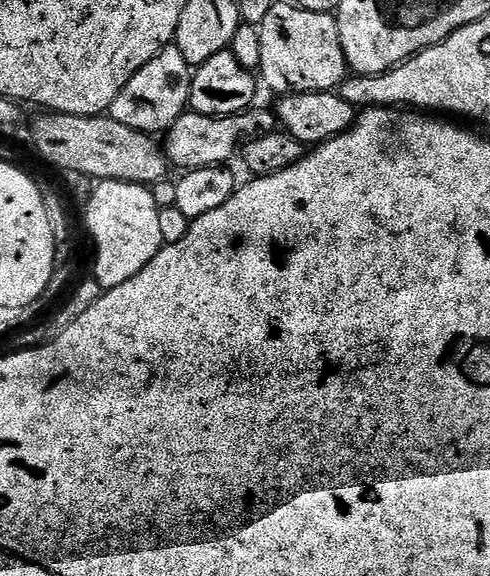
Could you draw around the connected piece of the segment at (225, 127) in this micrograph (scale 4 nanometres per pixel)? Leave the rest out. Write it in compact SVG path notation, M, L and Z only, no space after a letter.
M251 107L236 116L209 116L188 110L170 127L164 136L164 151L167 161L178 170L191 168L216 168L231 163L233 156L239 155L247 140L261 136L264 132L273 132L276 128L276 116L266 108Z

